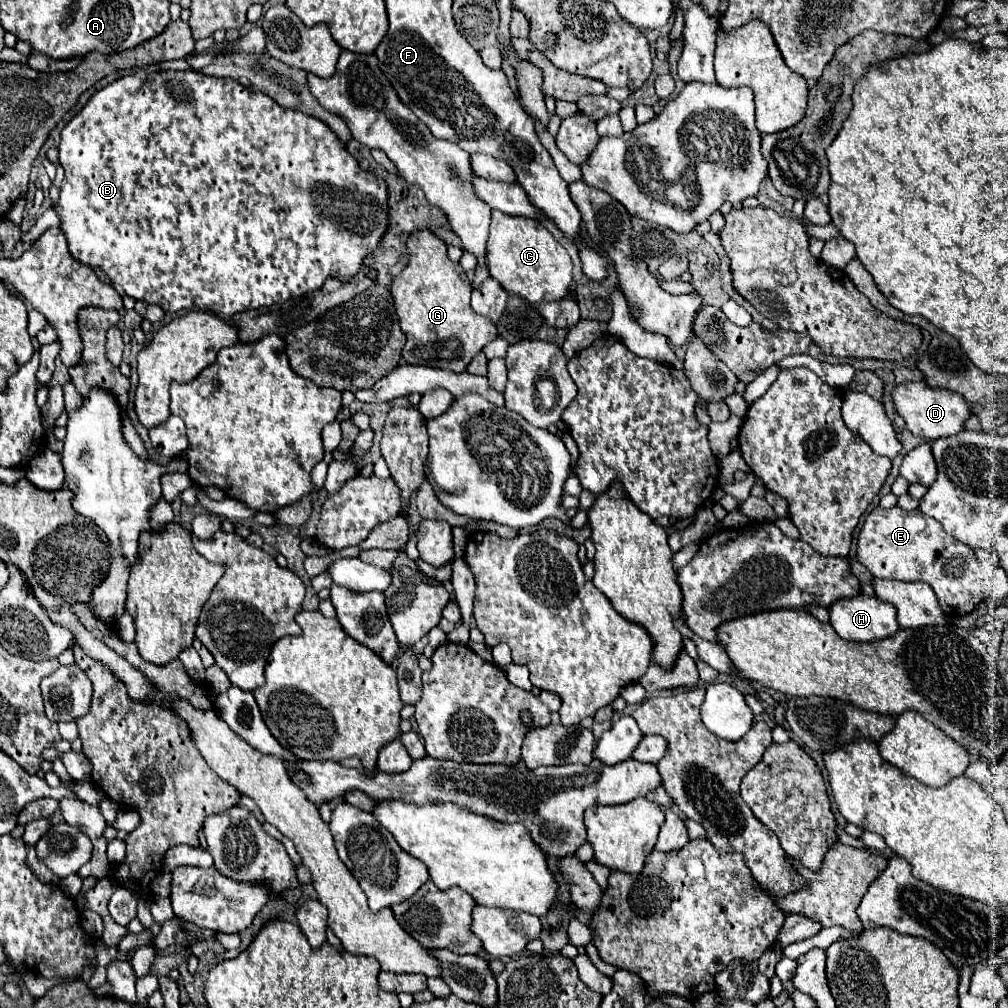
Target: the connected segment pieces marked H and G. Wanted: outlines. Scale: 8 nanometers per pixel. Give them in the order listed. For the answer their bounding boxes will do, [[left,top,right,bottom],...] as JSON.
[[828,595,900,641],[392,231,498,371]]

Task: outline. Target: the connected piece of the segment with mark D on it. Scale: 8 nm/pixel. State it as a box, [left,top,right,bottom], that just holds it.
[892,381,970,441]

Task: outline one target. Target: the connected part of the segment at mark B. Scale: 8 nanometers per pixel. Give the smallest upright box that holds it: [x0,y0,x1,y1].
[52,71,388,317]

